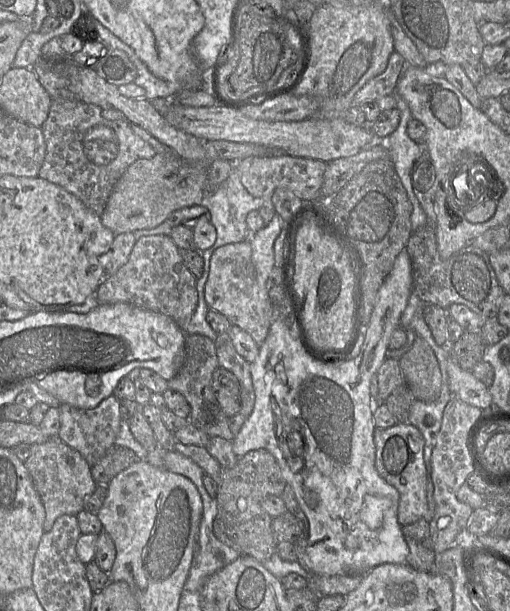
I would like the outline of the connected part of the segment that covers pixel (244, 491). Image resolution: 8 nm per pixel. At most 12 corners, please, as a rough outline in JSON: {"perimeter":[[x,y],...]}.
{"perimeter":[[249,451],[219,476],[215,537],[264,563],[277,553],[262,508],[286,485],[276,459]]}

